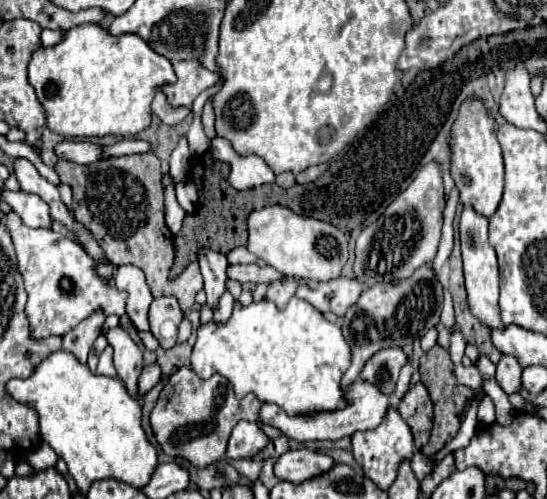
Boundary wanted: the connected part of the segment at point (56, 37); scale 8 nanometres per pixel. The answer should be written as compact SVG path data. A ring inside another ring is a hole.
M43 30L43 34L41 34L41 42L43 42L43 46L55 46L55 44L59 44L61 40L63 40L63 36L65 36L65 32L61 32L61 30L55 30L55 32L51 32L51 30Z

